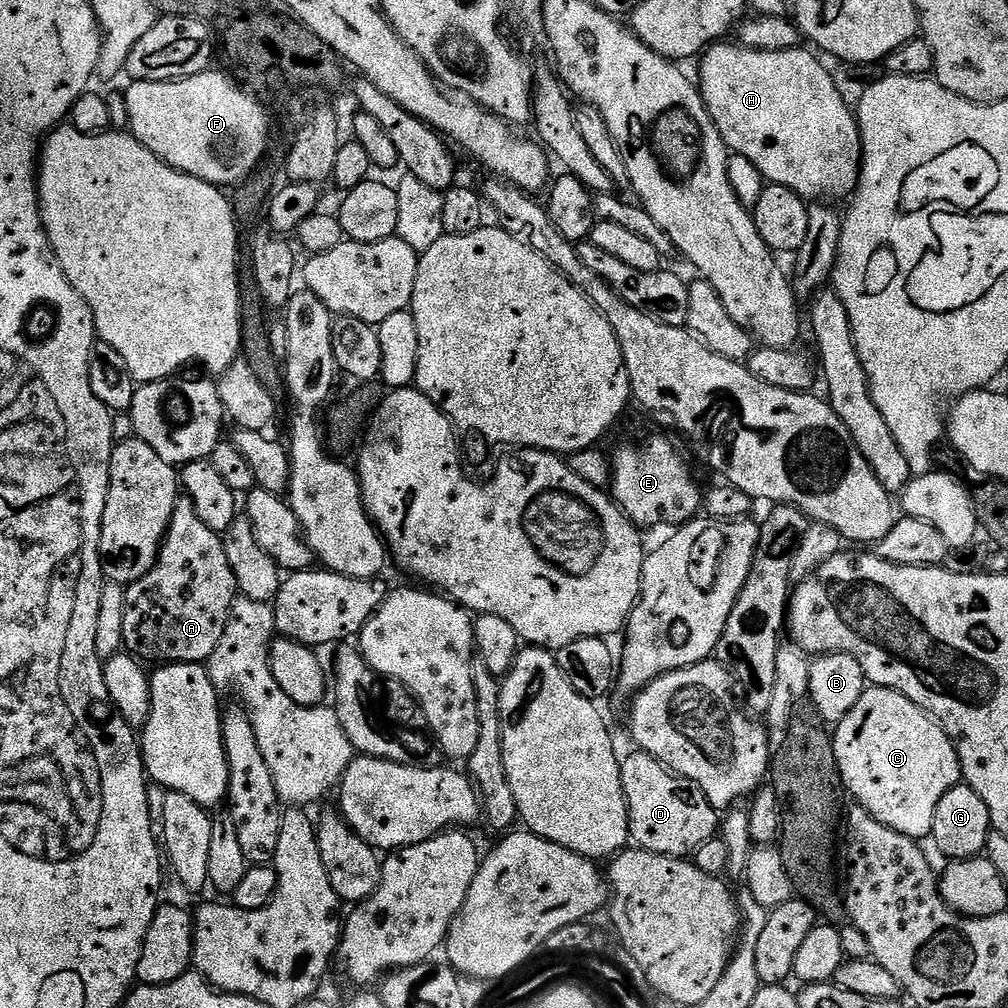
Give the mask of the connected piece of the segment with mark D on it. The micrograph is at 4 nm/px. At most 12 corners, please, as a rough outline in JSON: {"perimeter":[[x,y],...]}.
{"perimeter":[[639,750],[620,762],[635,847],[684,858],[717,835],[706,794]]}

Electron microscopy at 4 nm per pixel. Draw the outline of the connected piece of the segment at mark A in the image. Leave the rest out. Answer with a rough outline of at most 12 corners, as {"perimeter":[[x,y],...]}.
{"perimeter":[[177,500],[127,585],[124,648],[204,664],[238,598],[221,533]]}

